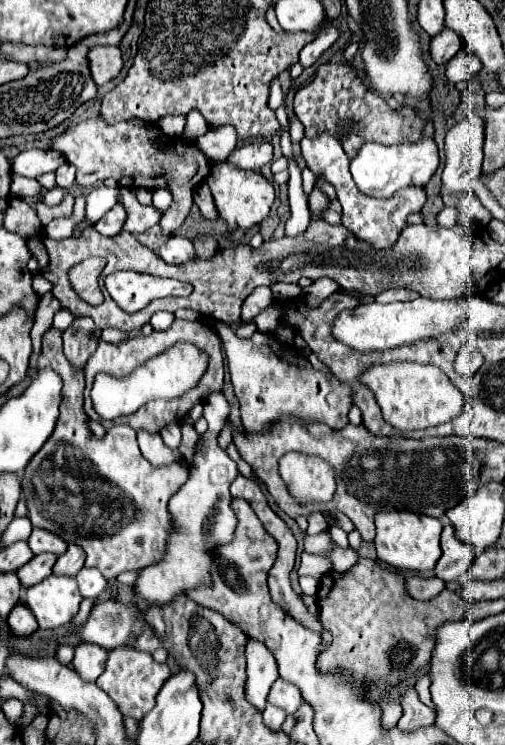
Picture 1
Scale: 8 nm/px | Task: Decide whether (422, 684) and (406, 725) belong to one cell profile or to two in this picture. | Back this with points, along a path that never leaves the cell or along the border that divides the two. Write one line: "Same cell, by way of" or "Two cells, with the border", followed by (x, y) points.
Two cells, with the border (415, 687), (419, 699), (425, 705), (434, 708)

